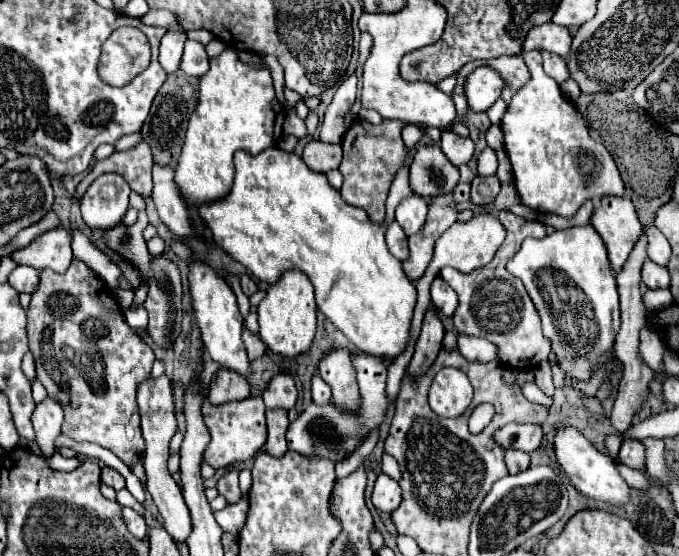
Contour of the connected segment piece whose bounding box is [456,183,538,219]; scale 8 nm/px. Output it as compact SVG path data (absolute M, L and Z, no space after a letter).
M502 183L502 189L498 193L498 199L486 207L480 207L474 205L470 202L462 202L456 205L458 212L463 211L464 209L472 209L474 214L480 213L494 213L494 211L512 211L524 219L536 219L536 211L528 209L526 205L520 203L518 195L516 195L516 189L512 183Z

